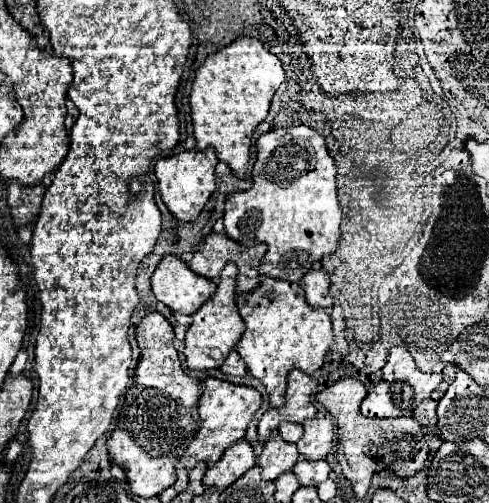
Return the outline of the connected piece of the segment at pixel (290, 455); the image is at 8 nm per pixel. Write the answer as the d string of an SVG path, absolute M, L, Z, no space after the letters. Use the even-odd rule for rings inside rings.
M274 431L272 437L266 441L262 455L258 457L258 465L262 467L262 479L274 481L278 475L290 471L298 459L300 459L300 453L296 445L284 441L280 433Z

